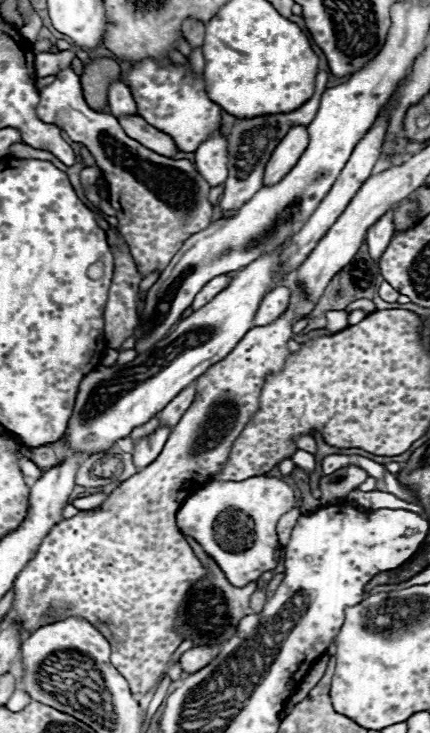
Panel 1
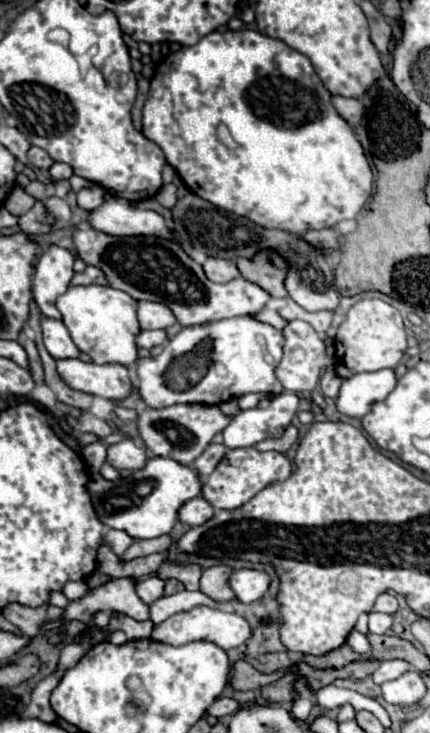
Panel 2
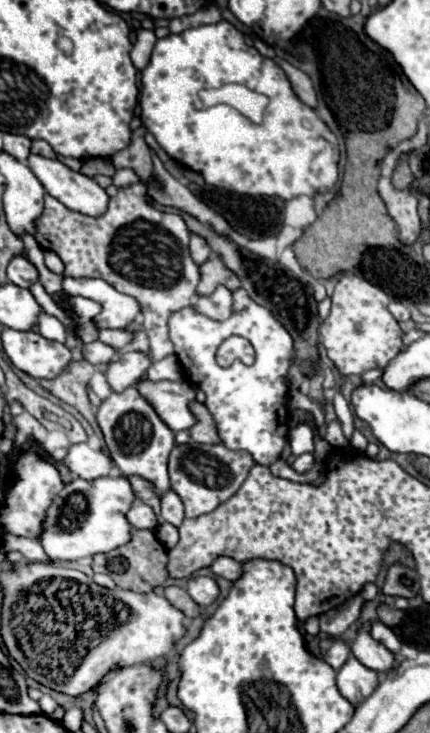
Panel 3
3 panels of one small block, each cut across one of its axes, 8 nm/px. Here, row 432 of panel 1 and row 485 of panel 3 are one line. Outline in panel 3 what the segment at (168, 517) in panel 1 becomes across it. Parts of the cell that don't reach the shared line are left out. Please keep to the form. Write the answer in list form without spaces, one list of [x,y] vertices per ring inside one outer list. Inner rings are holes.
[[[176,444],[170,452],[168,460],[168,474],[170,474],[170,490],[176,492],[184,506],[186,506],[186,518],[196,518],[202,514],[212,512],[218,504],[226,502],[246,480],[250,468],[254,466],[254,460],[246,452],[234,452],[228,450],[222,444]]]

